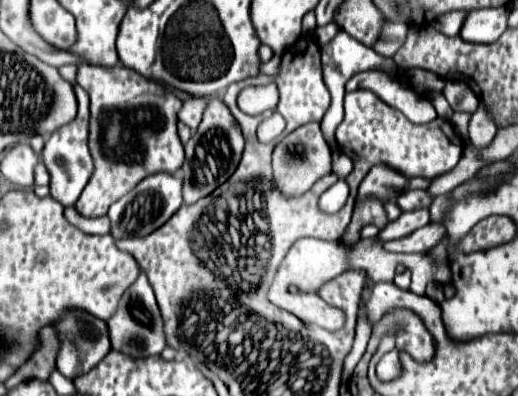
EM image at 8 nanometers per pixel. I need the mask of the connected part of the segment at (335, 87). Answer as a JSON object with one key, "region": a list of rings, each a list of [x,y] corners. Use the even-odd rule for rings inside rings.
{"region":[[[338,31],[336,37],[322,47],[322,71],[324,71],[324,81],[326,81],[326,87],[328,87],[328,91],[330,91],[330,95],[332,95],[332,105],[330,105],[330,109],[326,111],[324,119],[320,121],[322,135],[324,135],[324,139],[326,139],[328,143],[334,141],[334,131],[336,131],[336,127],[340,125],[340,121],[344,119],[342,101],[344,101],[344,85],[346,85],[346,81],[348,81],[352,75],[360,73],[360,71],[370,71],[370,69],[376,69],[376,67],[378,67],[378,69],[384,69],[384,71],[388,71],[388,73],[396,73],[396,65],[392,63],[392,59],[386,59],[386,57],[378,55],[372,47],[364,47],[360,41],[352,39],[352,37],[350,37],[348,33],[344,33],[344,31]]]}

